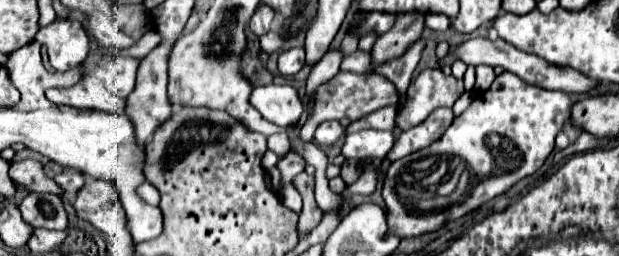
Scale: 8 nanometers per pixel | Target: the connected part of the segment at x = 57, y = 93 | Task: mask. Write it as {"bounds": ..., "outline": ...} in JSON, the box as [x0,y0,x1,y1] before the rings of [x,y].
{"bounds":[46,76,126,114],"outline":[[[86,76],[72,88],[50,88],[46,90],[46,98],[54,104],[66,104],[74,108],[94,108],[104,112],[116,112],[124,114],[126,100],[120,100],[118,96],[112,96],[98,78]]]}

